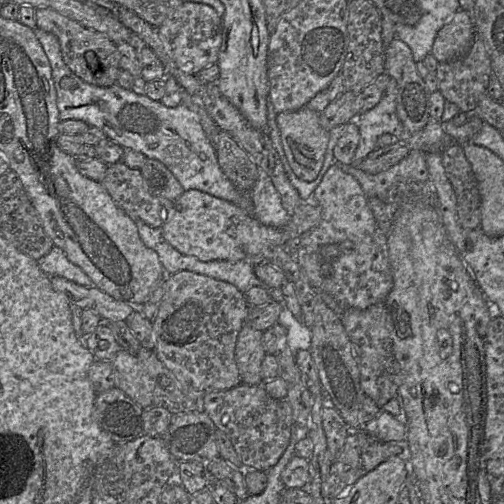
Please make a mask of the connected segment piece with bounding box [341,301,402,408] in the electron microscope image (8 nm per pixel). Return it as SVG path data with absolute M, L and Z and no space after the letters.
M384 302L367 309L347 308L342 311L341 321L352 343L354 356L360 371L360 386L378 408L396 398L402 383L402 371L392 350L392 339L387 328L387 307Z

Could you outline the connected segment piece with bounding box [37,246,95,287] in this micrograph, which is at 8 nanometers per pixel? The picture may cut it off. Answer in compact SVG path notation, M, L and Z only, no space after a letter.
M53 246L37 263L48 277L59 276L82 286L95 287L91 278L79 266L73 264L58 246Z

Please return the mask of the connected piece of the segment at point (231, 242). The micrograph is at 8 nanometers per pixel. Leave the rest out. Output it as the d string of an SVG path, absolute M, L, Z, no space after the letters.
M191 189L174 201L174 212L161 231L164 239L180 253L201 261L245 260L264 263L273 248L293 244L303 233L316 227L320 220L321 208L314 199L305 201L296 208L285 225L276 228L260 223L232 202Z

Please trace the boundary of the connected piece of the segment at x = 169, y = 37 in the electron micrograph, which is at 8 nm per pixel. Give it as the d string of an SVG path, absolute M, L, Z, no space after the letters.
M184 1L157 28L167 54L185 73L196 75L217 64L222 45L222 18L209 5Z

